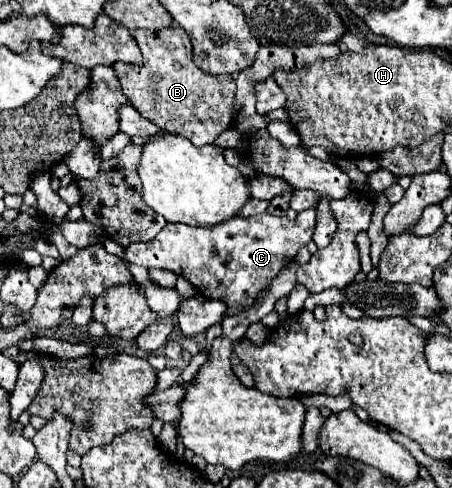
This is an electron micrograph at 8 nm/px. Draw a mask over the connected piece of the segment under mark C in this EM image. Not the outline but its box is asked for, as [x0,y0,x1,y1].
[123,208,317,308]

